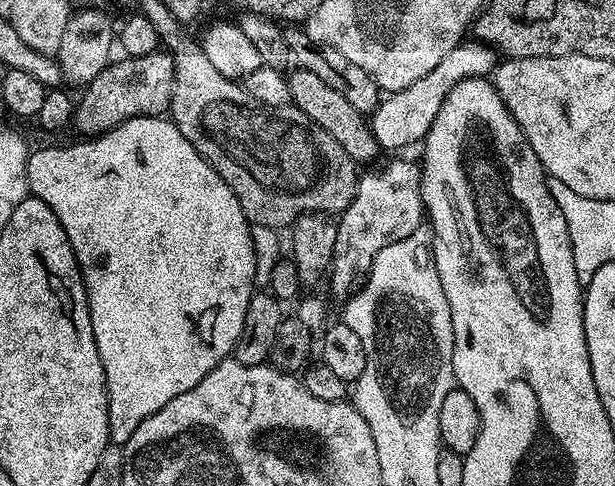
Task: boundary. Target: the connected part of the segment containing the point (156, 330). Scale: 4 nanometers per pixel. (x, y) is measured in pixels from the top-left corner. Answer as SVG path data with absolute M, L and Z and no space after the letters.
M138 115L124 121L121 127L116 127L113 131L86 137L78 142L82 143L74 143L71 147L42 147L39 151L31 150L26 156L26 186L33 198L44 201L44 205L48 205L52 213L56 213L56 221L60 221L74 249L78 270L82 273L82 283L86 286L86 300L90 306L96 349L104 365L110 437L115 444L125 445L128 437L136 433L140 421L164 409L164 405L168 405L172 397L180 397L180 393L188 393L188 389L200 385L200 381L204 381L204 377L208 377L208 373L216 369L218 361L233 352L240 337L240 329L244 329L244 311L248 309L248 301L256 293L256 257L250 236L252 224L244 217L240 201L236 201L232 189L224 185L220 173L216 173L216 169L212 169L212 165L208 165L208 161L200 157L188 137L184 137L184 133L180 133L178 126L169 118Z

